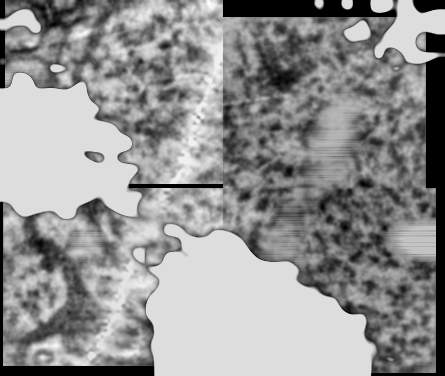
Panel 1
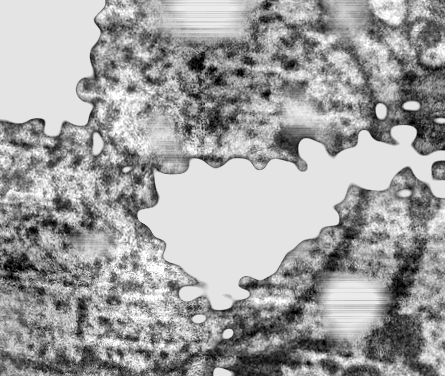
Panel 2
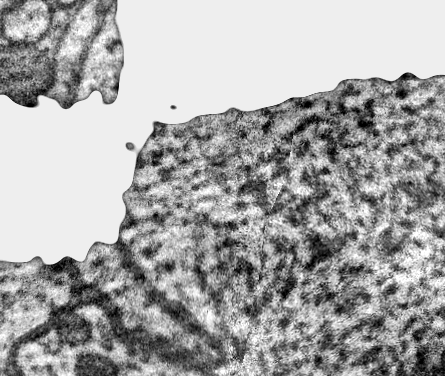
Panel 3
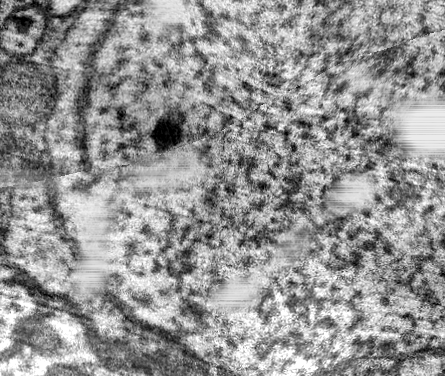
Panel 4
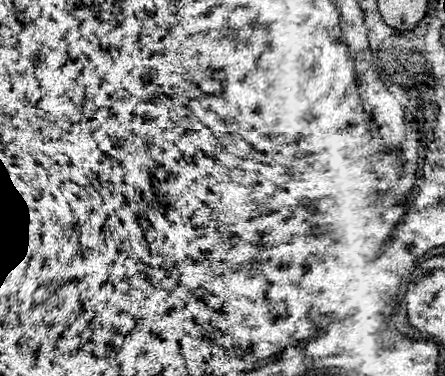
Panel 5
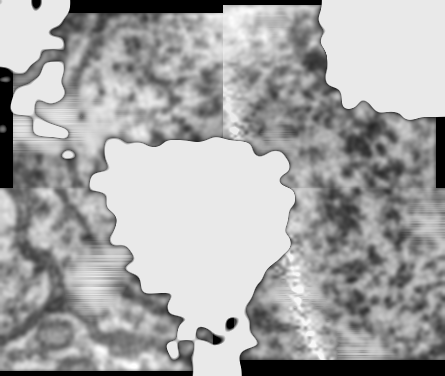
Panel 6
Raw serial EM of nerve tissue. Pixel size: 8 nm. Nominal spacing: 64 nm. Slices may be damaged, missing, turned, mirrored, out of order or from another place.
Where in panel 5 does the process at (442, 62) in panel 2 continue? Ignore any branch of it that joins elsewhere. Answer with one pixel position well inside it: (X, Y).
(402, 1)

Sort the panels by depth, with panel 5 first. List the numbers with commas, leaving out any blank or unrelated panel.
5, 1, 6, 3, 4, 2

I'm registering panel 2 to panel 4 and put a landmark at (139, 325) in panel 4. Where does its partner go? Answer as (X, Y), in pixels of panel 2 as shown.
(284, 321)

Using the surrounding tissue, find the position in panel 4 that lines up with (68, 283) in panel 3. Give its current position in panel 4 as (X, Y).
(35, 295)

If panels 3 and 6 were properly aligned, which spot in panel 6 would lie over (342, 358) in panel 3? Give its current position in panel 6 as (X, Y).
(364, 325)

